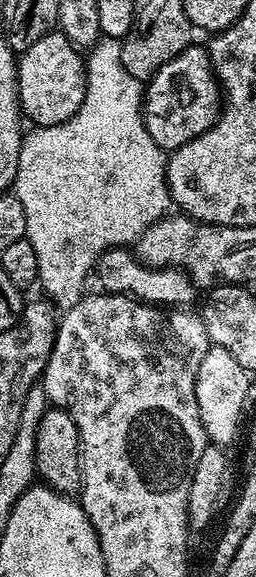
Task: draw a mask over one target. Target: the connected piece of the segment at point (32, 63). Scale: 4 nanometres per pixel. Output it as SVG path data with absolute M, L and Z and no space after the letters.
M53 32L42 36L38 44L23 51L18 58L20 109L23 117L37 127L62 124L82 104L86 62L81 51L65 34Z

